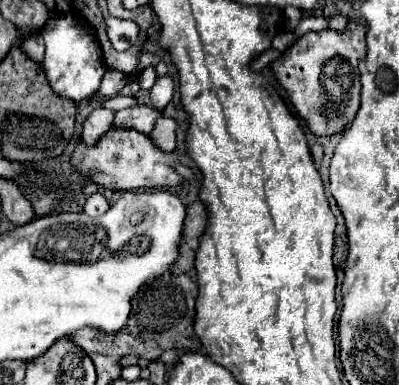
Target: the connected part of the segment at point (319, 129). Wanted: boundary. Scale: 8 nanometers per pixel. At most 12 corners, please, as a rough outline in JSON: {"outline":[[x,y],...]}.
{"outline":[[366,27],[310,31],[274,75],[318,137],[360,107]]}

